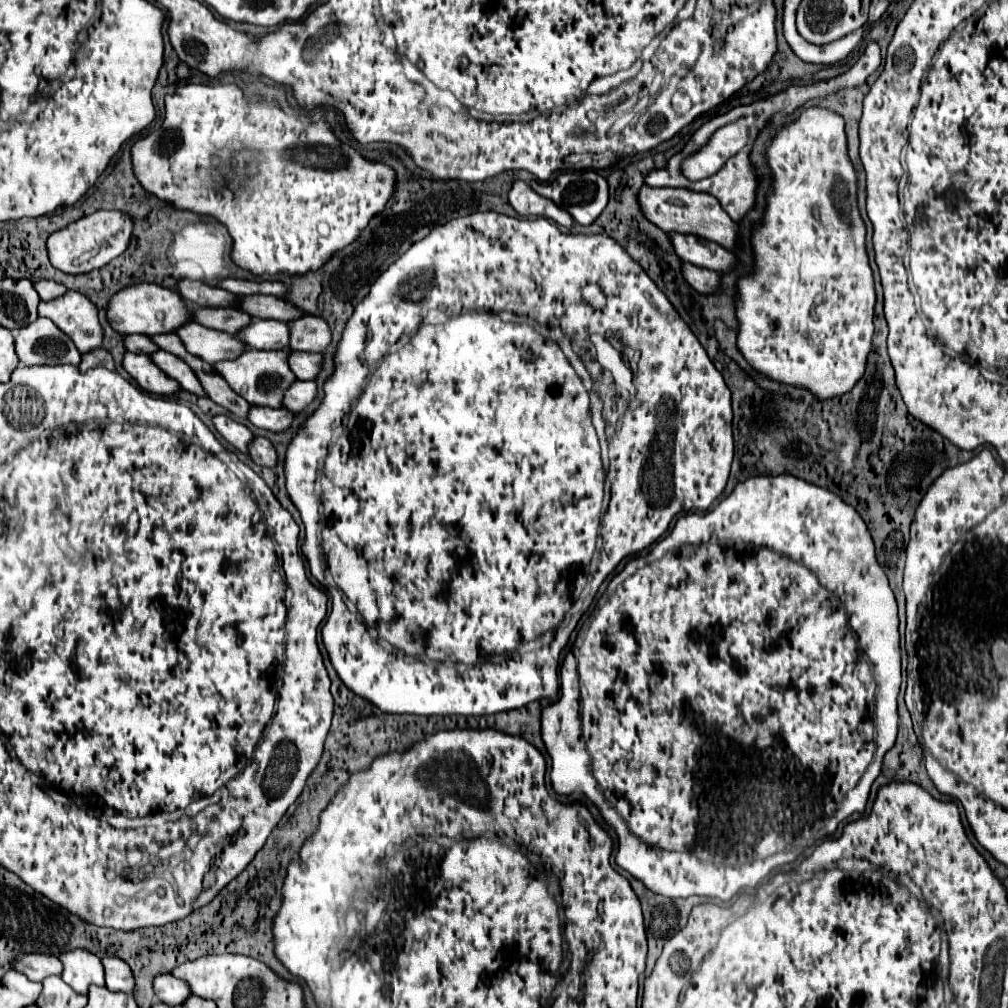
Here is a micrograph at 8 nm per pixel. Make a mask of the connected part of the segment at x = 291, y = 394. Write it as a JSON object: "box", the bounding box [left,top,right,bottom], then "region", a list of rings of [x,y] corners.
{"box":[283,381,317,413],"region":[[[295,381],[283,397],[283,409],[289,409],[293,413],[301,411],[305,405],[309,405],[313,401],[315,391],[317,391],[317,387],[313,381]]]}

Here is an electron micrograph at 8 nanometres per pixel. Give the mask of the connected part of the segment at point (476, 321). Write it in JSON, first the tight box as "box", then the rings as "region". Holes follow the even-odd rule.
{"box":[285,211,733,715],"region":[[[495,211],[473,213],[473,215],[467,215],[467,217],[457,217],[457,219],[453,219],[453,221],[447,221],[447,223],[443,223],[443,225],[437,225],[437,227],[435,227],[435,229],[433,229],[425,239],[421,239],[421,241],[417,241],[415,245],[411,245],[403,257],[399,257],[399,259],[397,259],[397,261],[395,261],[395,263],[393,263],[385,273],[381,273],[381,275],[377,277],[377,281],[371,285],[371,289],[369,289],[369,293],[365,295],[365,299],[355,307],[355,311],[353,311],[351,319],[347,319],[347,325],[345,325],[345,329],[343,329],[343,337],[341,337],[341,341],[339,341],[339,345],[337,345],[337,349],[335,349],[333,363],[335,363],[335,371],[333,371],[333,375],[331,375],[331,377],[325,381],[325,385],[323,385],[325,397],[323,397],[321,405],[319,405],[319,407],[317,407],[317,409],[307,417],[307,421],[299,427],[297,435],[295,435],[295,437],[289,441],[289,445],[287,445],[287,451],[285,451],[285,487],[287,487],[287,495],[293,499],[295,507],[297,507],[297,509],[299,509],[299,513],[301,513],[301,519],[305,527],[305,540],[303,541],[302,554],[307,558],[311,574],[315,579],[321,581],[321,583],[325,581],[325,555],[327,555],[327,567],[329,567],[329,571],[331,571],[331,579],[333,579],[333,581],[335,581],[335,585],[345,593],[347,601],[357,609],[357,613],[359,613],[359,615],[363,617],[363,621],[365,621],[365,623],[363,623],[363,621],[361,621],[361,617],[359,617],[357,613],[351,613],[351,611],[347,609],[345,601],[343,601],[343,593],[341,593],[335,585],[331,585],[331,587],[328,588],[331,598],[331,613],[329,613],[329,617],[327,617],[327,623],[325,623],[325,625],[323,625],[323,629],[321,629],[321,639],[323,639],[323,645],[325,645],[327,655],[329,655],[329,659],[331,659],[331,665],[333,665],[333,669],[337,671],[339,679],[345,683],[345,687],[347,687],[349,691],[353,691],[355,695],[359,695],[359,697],[367,699],[369,703],[373,703],[375,707],[379,707],[383,713],[397,713],[397,715],[401,715],[401,713],[413,713],[413,715],[493,715],[493,713],[501,713],[501,711],[519,709],[519,707],[523,707],[523,705],[527,705],[527,703],[531,703],[531,701],[541,699],[541,697],[555,699],[555,697],[557,697],[557,693],[559,693],[559,679],[557,679],[559,656],[561,655],[563,648],[569,642],[570,635],[577,626],[579,619],[577,619],[577,616],[573,615],[568,625],[563,625],[563,621],[565,621],[565,617],[567,617],[569,609],[571,609],[571,607],[575,605],[575,601],[581,597],[581,593],[583,593],[583,589],[585,589],[587,581],[589,581],[592,592],[590,597],[583,600],[583,607],[585,609],[587,609],[592,603],[586,601],[593,600],[597,593],[597,589],[599,589],[599,585],[607,579],[607,575],[611,575],[611,573],[615,571],[615,567],[617,567],[617,565],[619,565],[627,555],[637,555],[637,553],[645,551],[645,543],[647,543],[647,549],[649,549],[649,547],[651,547],[659,537],[663,537],[663,535],[667,533],[669,523],[673,521],[673,517],[675,517],[675,515],[679,515],[679,513],[683,513],[683,511],[707,511],[707,509],[717,501],[717,497],[723,493],[723,489],[725,489],[725,485],[727,485],[727,479],[729,479],[729,469],[731,469],[731,461],[733,461],[733,431],[731,431],[731,419],[733,419],[733,413],[731,413],[731,391],[727,389],[727,385],[725,385],[725,381],[723,381],[721,373],[715,369],[715,365],[713,365],[713,363],[711,363],[711,359],[707,357],[705,349],[701,347],[701,343],[697,341],[697,337],[695,337],[695,335],[693,335],[693,331],[689,329],[689,325],[679,317],[679,313],[675,311],[675,307],[671,305],[671,301],[665,297],[665,293],[663,293],[663,291],[661,291],[661,289],[651,281],[651,277],[647,277],[647,273],[643,273],[643,267],[641,267],[637,261],[631,261],[631,257],[627,257],[627,251],[625,251],[621,245],[615,245],[615,241],[611,241],[611,237],[603,237],[603,233],[599,233],[599,235],[573,235],[573,233],[563,233],[555,223],[549,223],[549,221],[547,221],[547,219],[543,219],[543,217],[541,217],[541,219],[535,219],[535,221],[531,221],[531,219],[515,219],[515,217],[507,217],[507,215],[501,215],[501,213],[495,213]],[[589,283],[599,283],[599,285],[601,285],[601,289],[605,291],[605,295],[607,295],[607,299],[609,299],[609,311],[605,311],[605,315],[615,315],[615,325],[605,325],[605,315],[601,315],[601,312],[589,315],[589,308],[591,307],[587,305],[582,298],[582,289],[585,285],[589,285]],[[501,305],[507,305],[506,312],[527,313],[529,317],[519,317],[523,320],[521,323],[503,321],[503,319],[493,311],[493,309],[501,309]],[[627,317],[629,317],[629,323],[633,323],[633,335],[629,335],[629,339],[627,339],[625,343],[627,343],[627,347],[629,347],[629,349],[633,349],[633,351],[627,351],[627,349],[625,349],[625,359],[627,359],[627,363],[635,363],[635,365],[633,365],[633,375],[635,375],[635,379],[637,379],[637,399],[641,401],[641,405],[639,405],[637,409],[625,409],[625,411],[623,411],[623,415],[619,417],[619,425],[615,425],[615,427],[613,427],[613,429],[615,429],[615,433],[609,437],[608,456],[608,442],[605,433],[607,421],[602,416],[603,401],[593,390],[593,381],[587,369],[591,371],[591,375],[593,375],[593,379],[595,379],[595,383],[597,383],[597,389],[599,389],[601,397],[603,397],[603,381],[605,381],[605,375],[603,375],[603,373],[605,373],[605,371],[597,365],[595,349],[593,349],[593,345],[591,345],[591,341],[589,341],[589,335],[591,335],[591,331],[593,331],[593,329],[595,329],[595,333],[601,333],[601,335],[605,335],[607,331],[623,329],[623,325],[627,325]],[[539,323],[559,325],[565,333],[569,333],[569,335],[571,335],[571,338],[564,334],[559,327],[551,327],[549,325],[541,326]],[[345,415],[347,415],[345,431],[343,431],[343,435],[341,435],[341,437],[331,445],[331,441],[333,441],[333,433],[335,433],[335,429],[343,423]],[[637,431],[641,431],[641,433],[643,433],[643,439],[639,439]],[[610,459],[611,469],[609,469],[607,477],[609,477],[609,481],[611,481],[611,501],[609,501],[607,513],[603,515],[603,521],[601,521],[601,513],[603,513],[603,489],[605,489],[605,470],[607,470],[610,465]],[[321,469],[323,469],[323,477],[321,477],[321,505],[323,505],[323,515],[321,515],[323,531],[321,531],[321,537],[323,537],[323,543],[319,543],[318,536],[318,528],[320,528],[319,505],[317,505],[317,501],[313,499],[313,497],[315,497],[315,479],[317,479],[317,475],[321,473]],[[599,525],[601,525],[601,541],[603,541],[601,545],[603,545],[603,547],[601,547],[601,553],[599,553],[599,567],[597,567],[597,571],[595,571],[589,579],[589,563],[591,563],[591,559],[593,559],[593,555],[595,555],[595,541],[597,541],[597,535],[599,535]],[[345,547],[347,547],[347,551],[351,549],[351,551],[355,551],[355,553],[329,553],[329,551],[343,551]],[[367,625],[369,625],[369,627],[375,627],[375,629],[377,629],[377,633],[379,633],[379,637],[381,637],[381,639],[385,639],[389,645],[381,645],[379,641],[371,639],[371,635],[369,635],[369,631],[367,631]],[[547,631],[555,631],[554,639],[550,643],[549,647],[541,647],[539,651],[525,653],[525,655],[519,655],[519,653],[517,653],[517,649],[519,649],[519,645],[521,645],[523,641],[535,641],[535,639],[543,637]],[[421,655],[425,655],[425,657],[427,657],[427,659],[431,659],[431,661],[443,661],[443,663],[465,663],[465,665],[469,665],[469,669],[467,669],[463,675],[457,675],[457,671],[455,671],[455,669],[451,669],[451,667],[447,667],[447,665],[443,665],[443,663],[441,663],[441,667],[435,667],[435,665],[431,665],[431,661],[421,659]],[[489,657],[499,657],[499,659],[501,659],[501,665],[489,665]]]}

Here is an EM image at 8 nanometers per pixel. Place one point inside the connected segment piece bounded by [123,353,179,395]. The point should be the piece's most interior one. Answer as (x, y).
(140, 367)

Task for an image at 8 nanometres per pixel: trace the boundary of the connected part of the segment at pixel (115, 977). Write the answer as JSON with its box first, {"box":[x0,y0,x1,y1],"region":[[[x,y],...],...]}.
{"box":[103,957,133,993],"region":[[[103,957],[103,967],[105,967],[105,981],[109,991],[123,991],[123,993],[133,991],[133,973],[123,959]]]}

